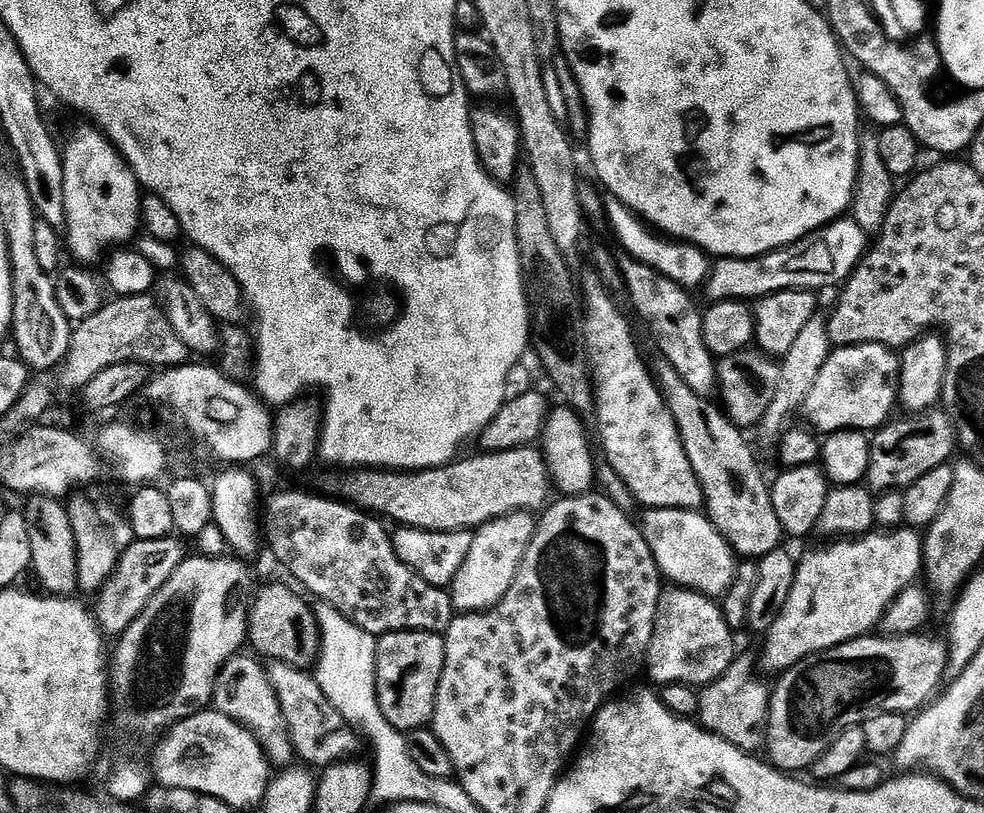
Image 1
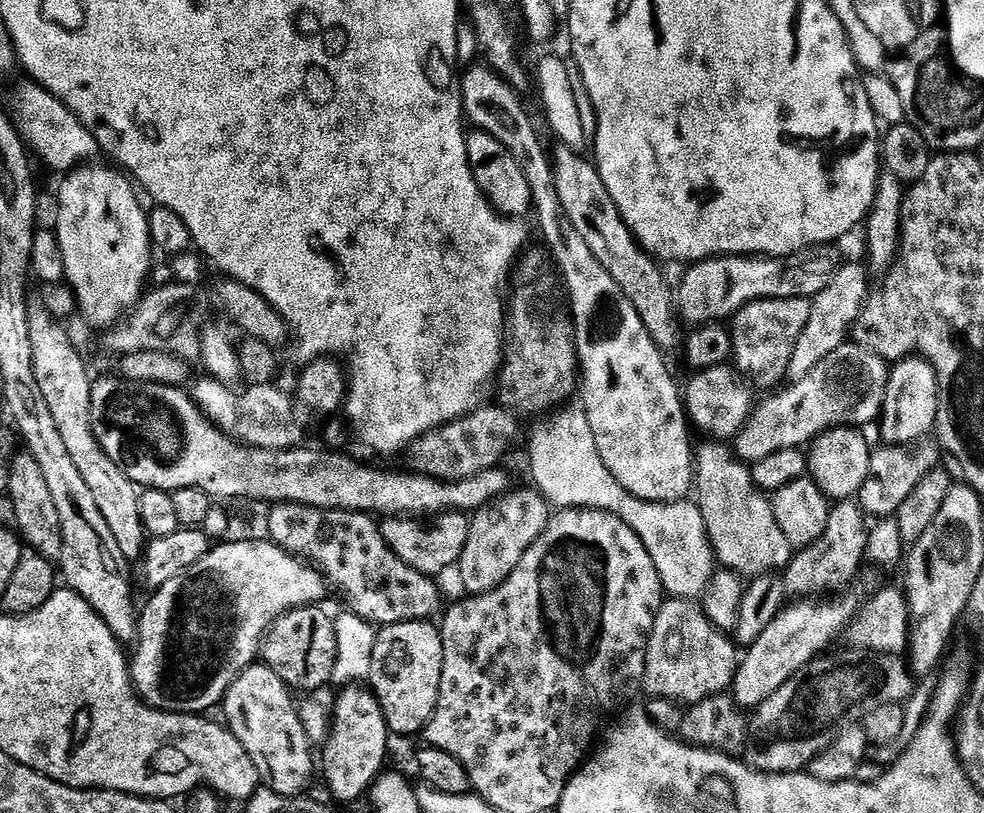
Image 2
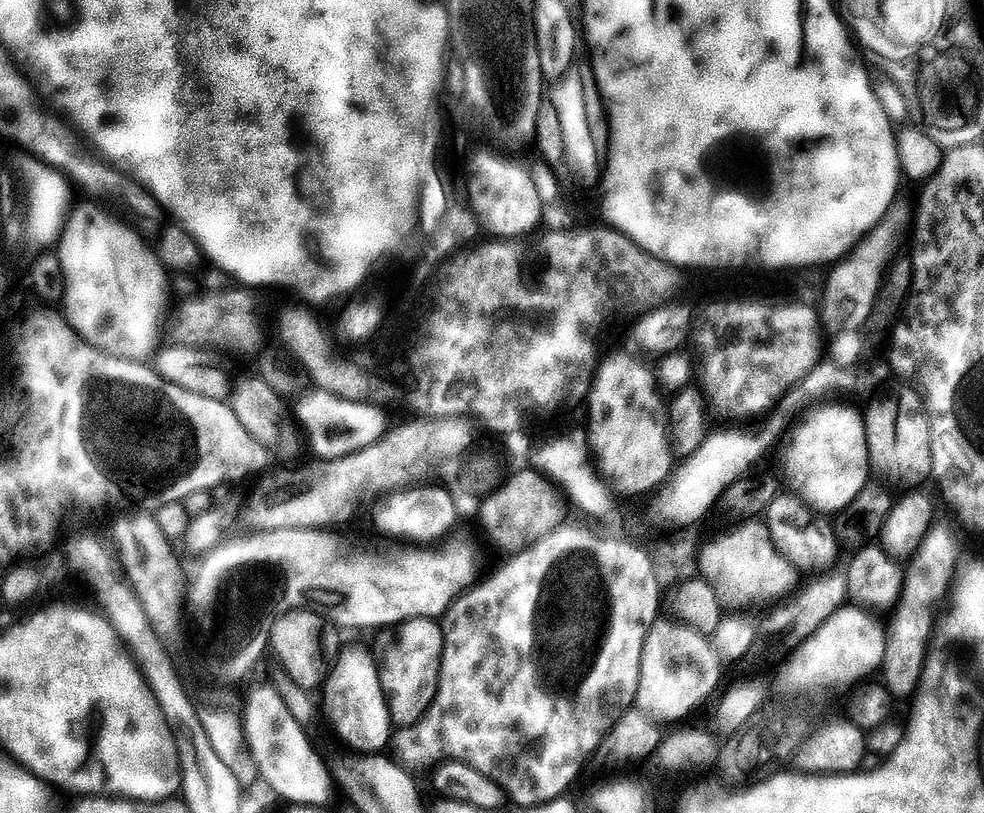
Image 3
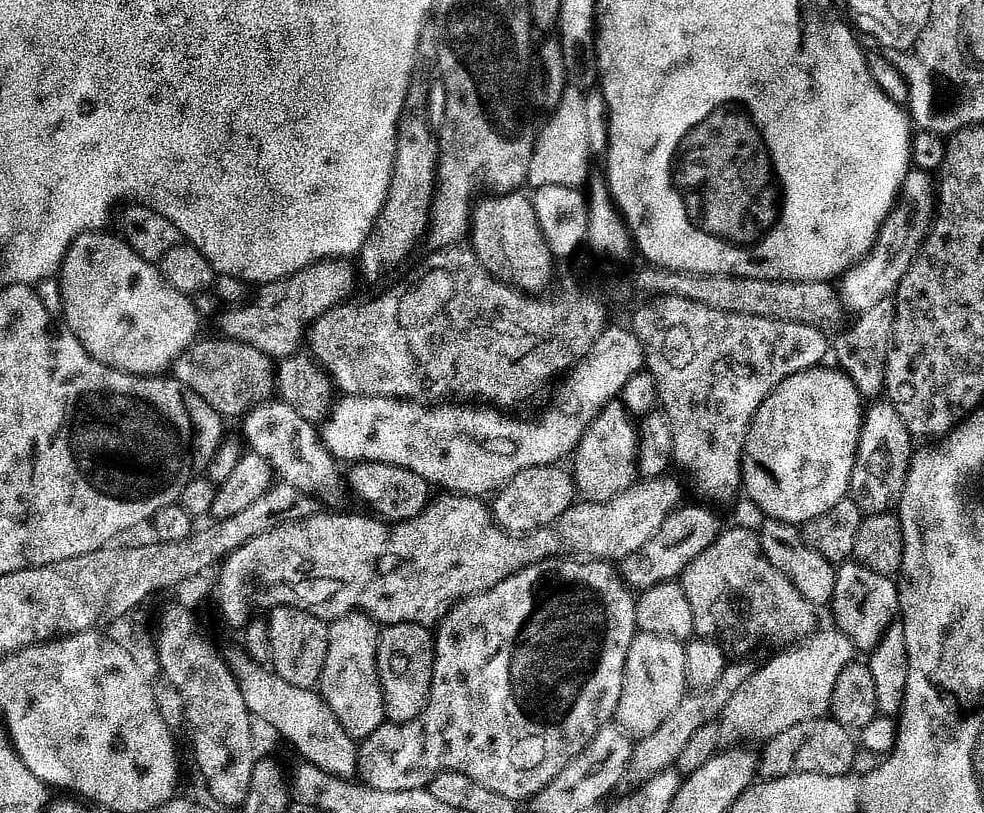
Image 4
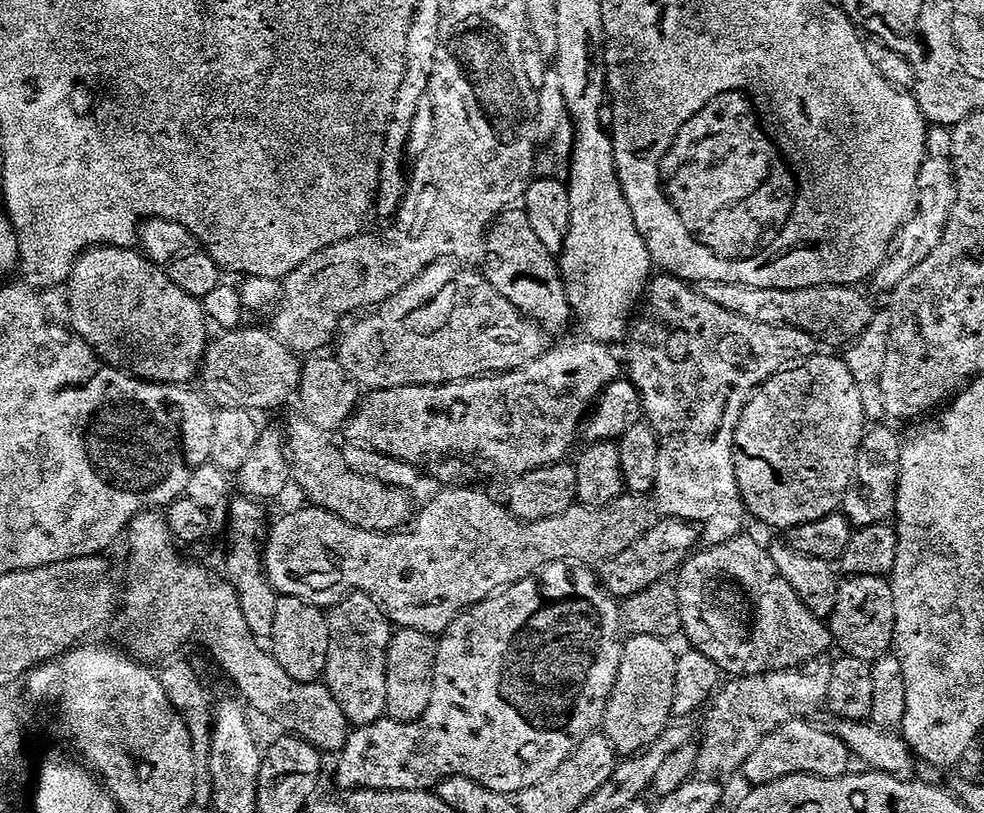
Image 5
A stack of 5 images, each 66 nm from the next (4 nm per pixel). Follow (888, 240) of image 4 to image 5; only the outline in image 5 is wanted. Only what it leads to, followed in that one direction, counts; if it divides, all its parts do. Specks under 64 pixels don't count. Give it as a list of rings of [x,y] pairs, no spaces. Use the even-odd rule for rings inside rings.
[[[928,156],[918,174],[915,209],[908,217],[904,227],[901,228],[900,235],[897,236],[895,245],[888,254],[888,259],[872,277],[871,287],[876,287],[884,294],[891,294],[900,285],[902,278],[906,278],[906,274],[910,274],[910,270],[914,270],[914,266],[918,266],[922,262],[926,262],[926,258],[930,258],[934,246],[938,246],[938,242],[942,238],[955,201],[956,177],[952,174],[951,159]]]

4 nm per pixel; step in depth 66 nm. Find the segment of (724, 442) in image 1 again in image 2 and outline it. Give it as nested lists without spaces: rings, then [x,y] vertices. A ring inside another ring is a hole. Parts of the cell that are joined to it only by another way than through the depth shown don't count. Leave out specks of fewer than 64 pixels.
[[[707,443],[694,452],[694,488],[700,491],[698,505],[719,567],[743,578],[779,573],[791,562],[794,547],[775,521],[771,499],[757,488],[751,467],[734,458],[727,443]]]

